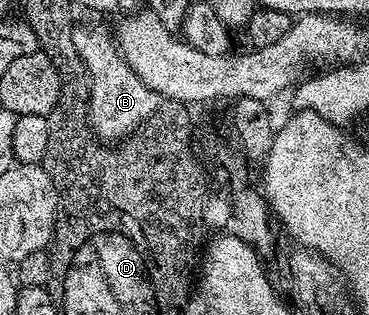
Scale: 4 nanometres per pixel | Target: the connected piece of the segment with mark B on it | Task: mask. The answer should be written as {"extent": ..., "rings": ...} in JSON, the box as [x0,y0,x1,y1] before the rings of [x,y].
{"extent":[73,23,161,142],"rings":[[[76,23],[73,46],[77,46],[83,65],[87,68],[91,94],[87,103],[87,119],[91,131],[104,142],[118,142],[132,136],[159,109],[161,97],[145,82],[141,82],[137,74],[133,74],[119,50],[112,29],[110,32],[103,24]]]}

